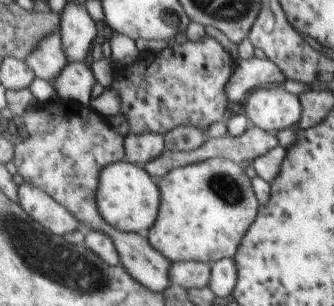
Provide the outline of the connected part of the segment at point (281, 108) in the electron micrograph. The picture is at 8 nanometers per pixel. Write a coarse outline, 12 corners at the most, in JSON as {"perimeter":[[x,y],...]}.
{"perimeter":[[282,85],[248,96],[242,113],[277,134],[300,122],[302,102]]}

